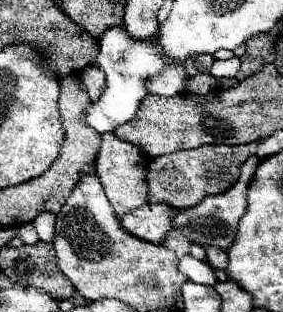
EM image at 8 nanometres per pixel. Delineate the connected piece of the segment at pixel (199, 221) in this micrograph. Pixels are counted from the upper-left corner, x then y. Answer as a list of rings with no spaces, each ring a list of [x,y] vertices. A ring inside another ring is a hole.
[[[251,155],[241,167],[239,181],[229,191],[219,193],[219,195],[211,195],[211,197],[203,199],[195,207],[177,211],[177,215],[173,219],[173,231],[179,233],[179,235],[183,235],[183,237],[187,237],[187,239],[191,239],[191,243],[197,243],[197,245],[203,245],[203,247],[205,245],[215,245],[219,249],[227,249],[233,243],[233,239],[235,239],[237,223],[243,217],[243,213],[245,213],[245,207],[247,207],[245,191],[247,191],[247,185],[251,181],[257,165],[259,165],[259,157]]]

